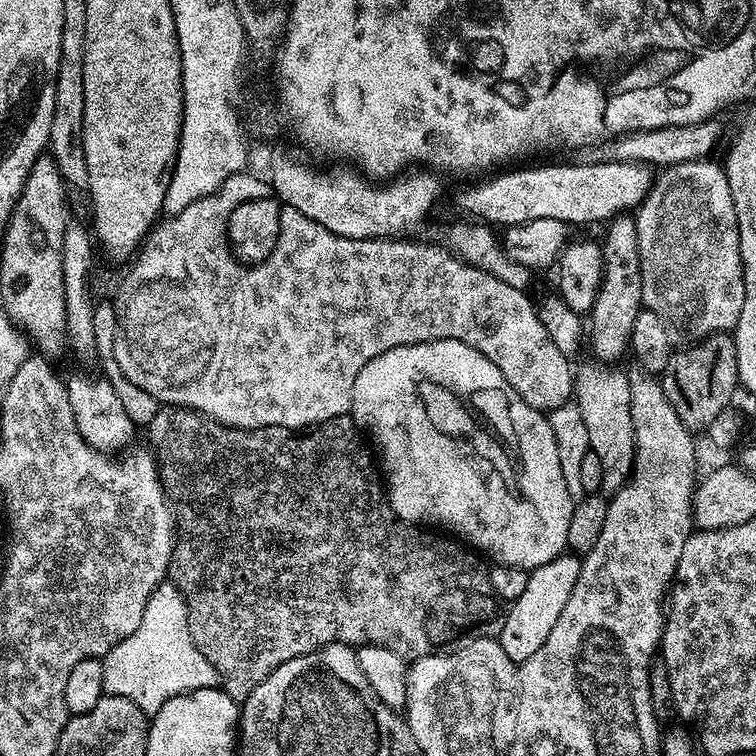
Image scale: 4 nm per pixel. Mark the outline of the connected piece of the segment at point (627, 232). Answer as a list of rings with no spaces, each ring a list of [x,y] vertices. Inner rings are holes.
[[[632,214],[613,216],[607,221],[602,239],[604,254],[604,269],[602,282],[598,290],[598,298],[590,313],[590,327],[586,332],[587,343],[592,343],[591,355],[595,359],[615,365],[629,351],[634,318],[642,309],[642,268],[638,254],[638,226],[636,217]]]

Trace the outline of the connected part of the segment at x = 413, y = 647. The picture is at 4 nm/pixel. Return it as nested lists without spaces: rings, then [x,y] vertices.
[[[162,406],[147,424],[146,432],[150,451],[156,457],[160,481],[164,484],[164,493],[168,496],[169,505],[174,506],[177,538],[168,576],[188,607],[188,629],[194,638],[194,646],[198,646],[210,666],[214,666],[214,670],[220,675],[219,687],[232,700],[244,701],[271,672],[278,670],[278,666],[290,662],[296,656],[319,652],[328,644],[373,644],[386,650],[394,650],[394,654],[411,662],[422,656],[441,655],[457,646],[468,646],[473,642],[499,637],[504,616],[502,608],[500,612],[501,605],[494,586],[488,581],[488,572],[480,569],[479,562],[475,560],[477,557],[463,543],[447,535],[435,536],[432,533],[435,531],[407,524],[396,517],[392,505],[388,503],[377,461],[374,456],[372,461],[372,456],[368,453],[369,445],[351,415],[339,416],[324,424],[312,426],[309,434],[301,438],[287,436],[281,430],[240,434],[226,426],[218,428],[209,424],[196,416],[190,408]]]

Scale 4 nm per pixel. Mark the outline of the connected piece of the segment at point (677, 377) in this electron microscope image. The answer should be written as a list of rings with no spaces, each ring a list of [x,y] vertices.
[[[715,332],[705,340],[695,341],[679,350],[673,351],[666,362],[662,373],[662,383],[666,398],[670,398],[670,406],[674,406],[674,414],[689,430],[706,430],[718,414],[722,414],[732,403],[732,395],[738,392],[736,379],[736,341],[729,333]]]

